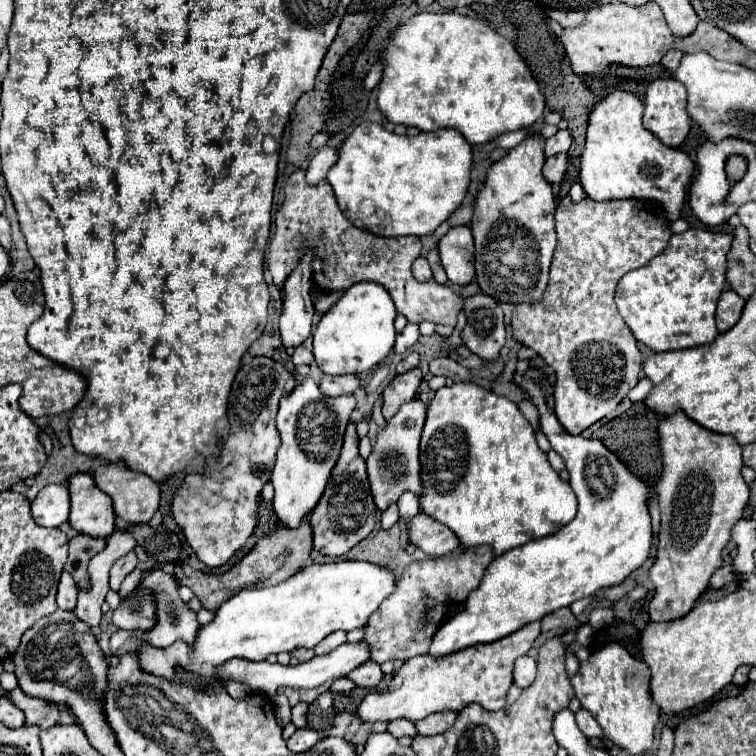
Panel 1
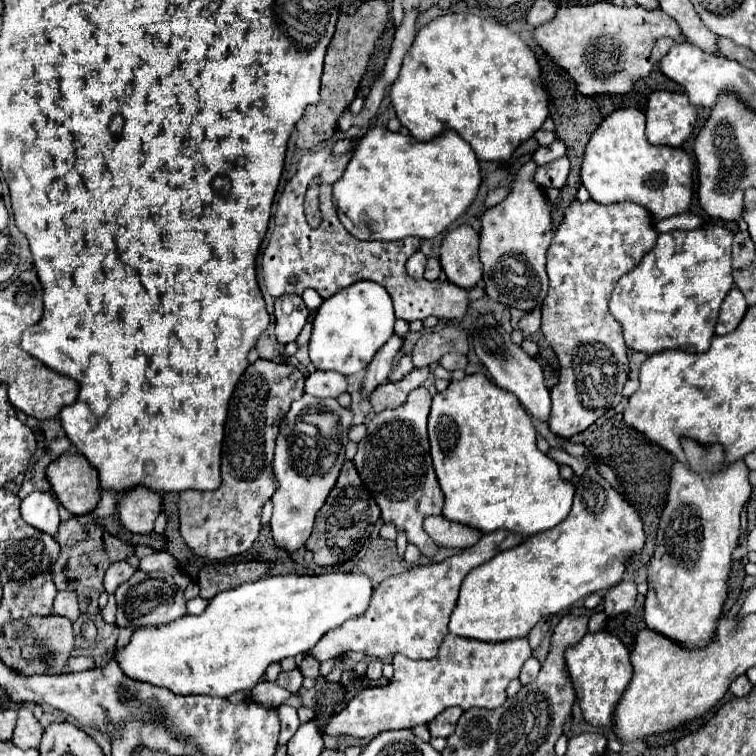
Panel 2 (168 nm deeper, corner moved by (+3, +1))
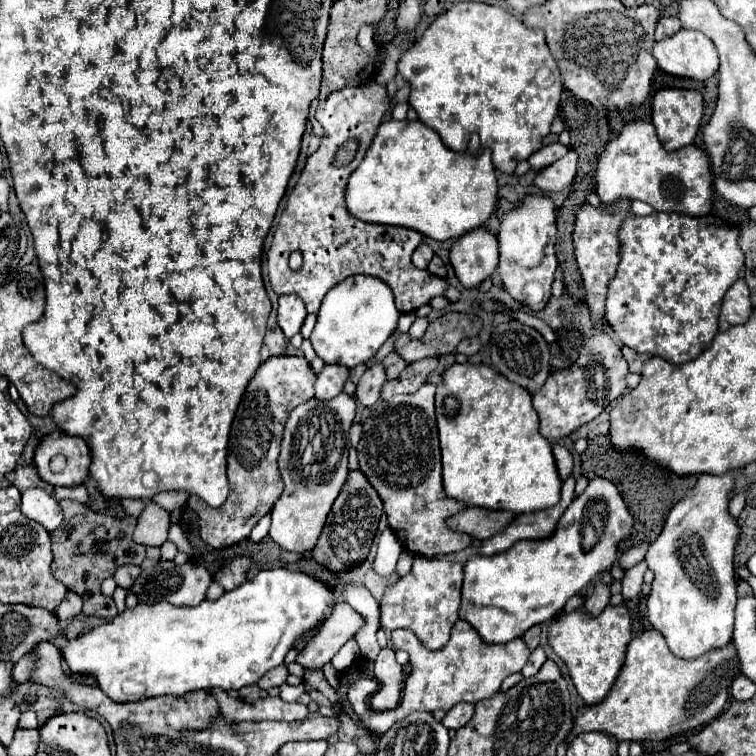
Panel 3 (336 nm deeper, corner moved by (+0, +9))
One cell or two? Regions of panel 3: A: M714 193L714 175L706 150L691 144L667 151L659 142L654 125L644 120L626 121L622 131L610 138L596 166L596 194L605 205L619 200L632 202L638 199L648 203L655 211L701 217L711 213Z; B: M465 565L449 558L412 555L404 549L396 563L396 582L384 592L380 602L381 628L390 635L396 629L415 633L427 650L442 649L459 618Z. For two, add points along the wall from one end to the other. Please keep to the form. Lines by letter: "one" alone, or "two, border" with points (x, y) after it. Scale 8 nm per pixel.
A: one
B: two, border (414, 555), (408, 571), (402, 577), (397, 578)

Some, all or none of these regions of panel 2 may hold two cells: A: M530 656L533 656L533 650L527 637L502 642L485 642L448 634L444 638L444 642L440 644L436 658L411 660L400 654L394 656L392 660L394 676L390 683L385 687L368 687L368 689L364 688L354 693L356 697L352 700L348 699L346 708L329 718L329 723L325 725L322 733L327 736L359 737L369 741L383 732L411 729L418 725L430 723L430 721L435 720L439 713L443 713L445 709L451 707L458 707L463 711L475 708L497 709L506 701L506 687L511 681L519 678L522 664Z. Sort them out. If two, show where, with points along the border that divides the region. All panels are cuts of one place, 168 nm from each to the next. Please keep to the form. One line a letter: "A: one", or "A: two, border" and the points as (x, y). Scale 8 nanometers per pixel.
A: one

